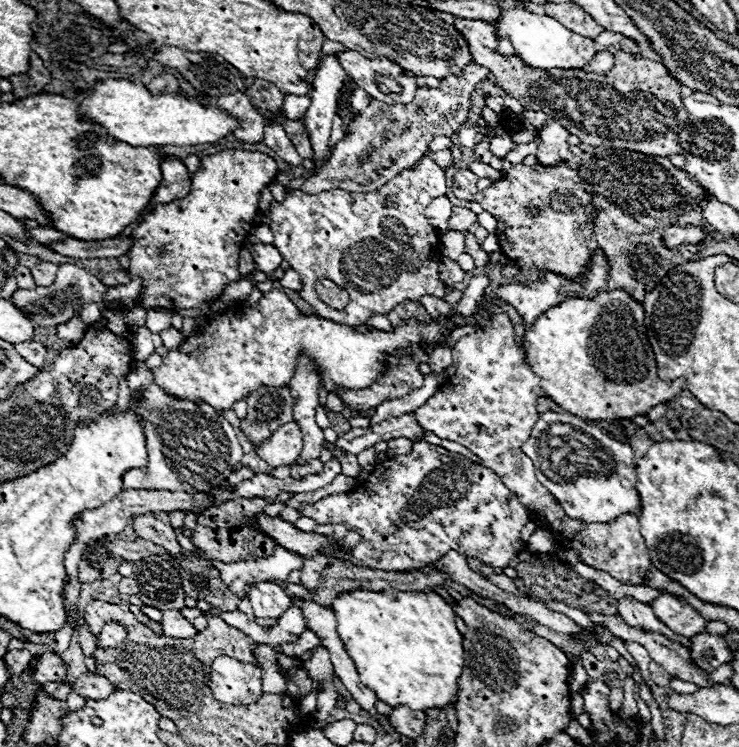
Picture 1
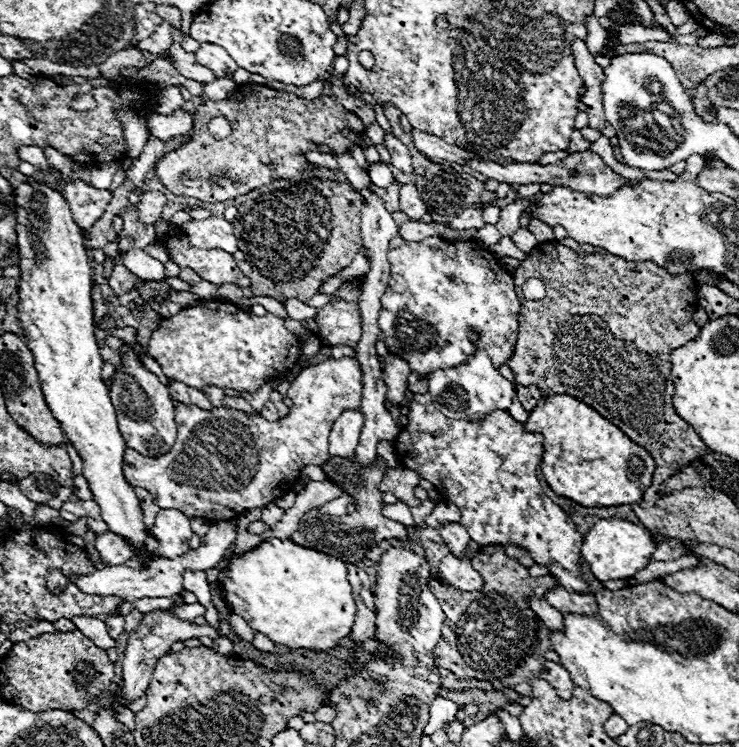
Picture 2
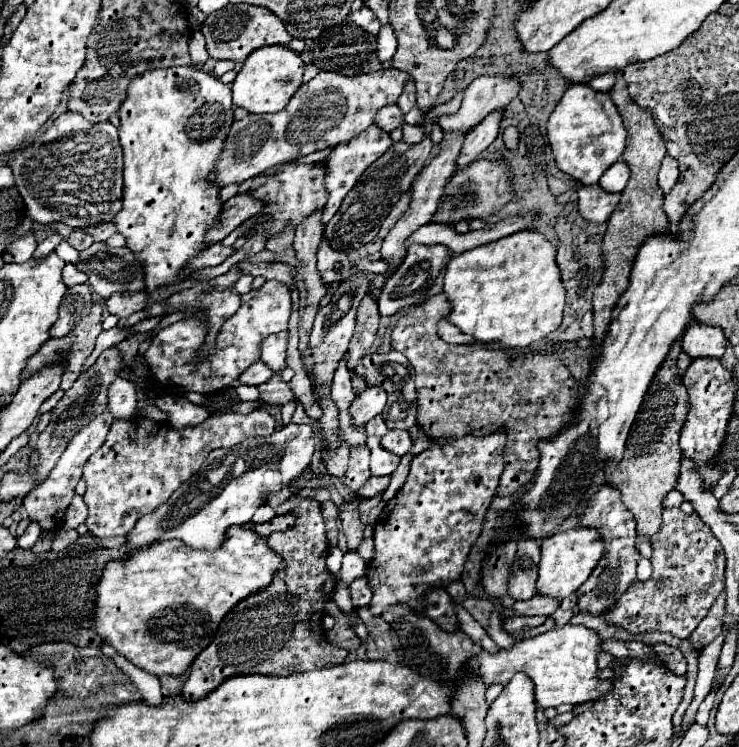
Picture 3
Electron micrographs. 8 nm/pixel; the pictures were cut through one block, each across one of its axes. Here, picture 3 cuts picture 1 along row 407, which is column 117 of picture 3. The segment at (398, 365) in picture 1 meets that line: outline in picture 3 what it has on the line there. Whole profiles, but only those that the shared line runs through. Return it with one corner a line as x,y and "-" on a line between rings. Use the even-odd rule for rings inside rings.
108,348
108,350
104,350
98,356
98,360
86,372
82,372
78,376
78,380
72,384
72,388
64,392
64,396
60,398
60,402
52,410
50,424
38,436
40,466
36,468
36,484
40,484
50,474
50,470
54,468
54,464
58,462
58,458
62,456
62,452
66,450
66,446
72,440
72,436
78,434
84,426
88,426
96,416
100,416
106,410
108,388
120,376
120,370
122,370
122,356
120,356
118,348

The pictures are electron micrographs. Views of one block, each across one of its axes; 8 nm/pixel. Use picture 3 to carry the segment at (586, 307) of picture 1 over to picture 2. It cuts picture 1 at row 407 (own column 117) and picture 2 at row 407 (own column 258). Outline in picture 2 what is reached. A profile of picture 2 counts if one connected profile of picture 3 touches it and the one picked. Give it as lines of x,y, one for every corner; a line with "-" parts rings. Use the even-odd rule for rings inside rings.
556,394
542,400
530,412
526,430
544,436
540,472
546,484
558,496
580,506
610,508
638,504
652,482
656,468
652,456
642,446
636,446
636,442
632,442
618,426
568,394

